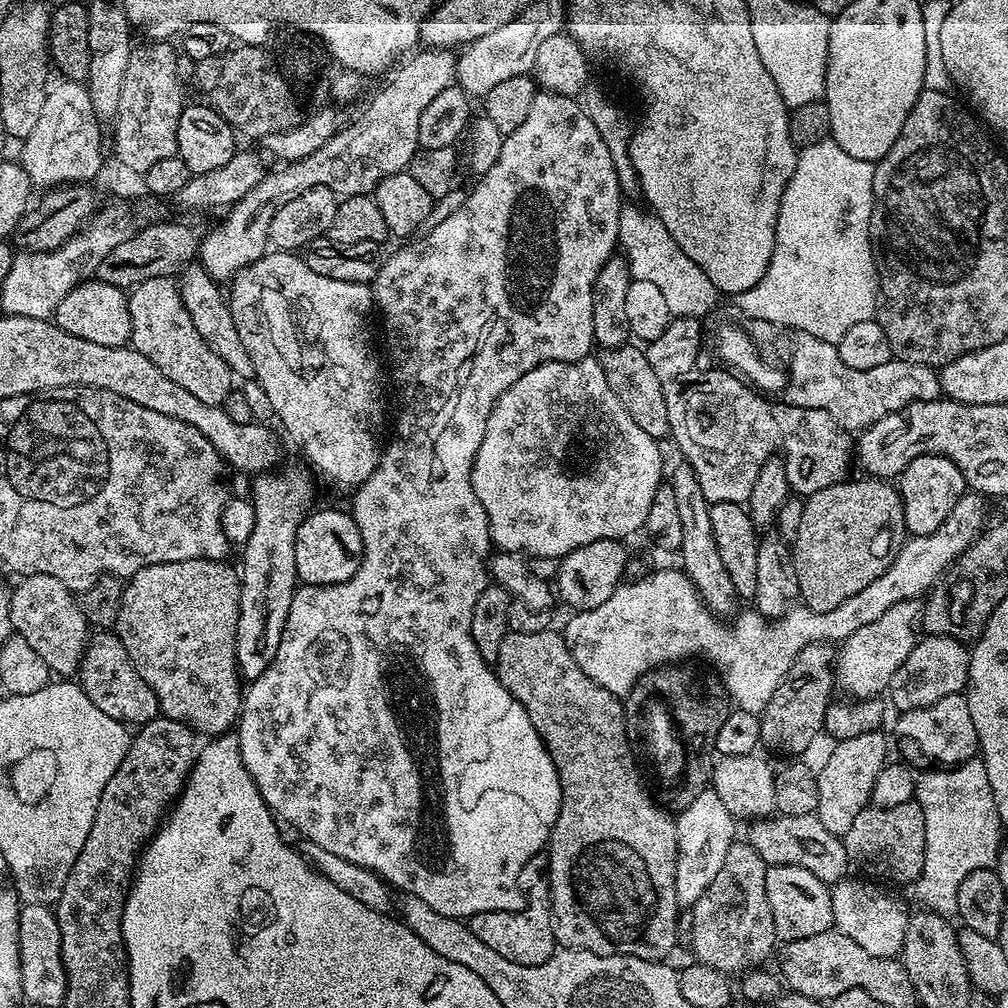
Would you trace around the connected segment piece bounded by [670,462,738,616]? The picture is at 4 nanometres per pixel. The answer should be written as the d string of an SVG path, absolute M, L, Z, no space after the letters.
M686 462L672 472L670 487L674 490L674 502L678 502L678 514L682 518L682 546L678 549L678 556L684 565L682 571L689 576L696 591L700 593L707 608L719 616L727 616L738 603L736 587L730 582L730 573L718 555L718 546L714 542L714 529L710 527L708 513L708 499L702 494L702 486L698 486L698 478L694 470Z

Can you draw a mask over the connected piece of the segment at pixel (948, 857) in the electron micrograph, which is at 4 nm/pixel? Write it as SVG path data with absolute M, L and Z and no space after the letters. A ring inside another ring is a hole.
M973 758L966 761L964 764L955 765L951 768L948 766L941 767L939 770L928 770L925 776L921 775L916 781L916 795L914 797L917 804L922 806L922 814L926 818L926 862L924 863L924 869L920 875L920 879L915 881L914 889L916 888L916 896L921 900L923 907L930 912L937 912L940 916L946 916L949 918L955 917L959 910L958 908L958 890L965 881L966 876L974 870L982 870L983 868L991 868L996 863L998 854L1002 847L1002 841L1005 829L1000 823L1000 815L998 814L998 806L994 802L994 790L990 790L990 774L986 772L986 766L983 759Z

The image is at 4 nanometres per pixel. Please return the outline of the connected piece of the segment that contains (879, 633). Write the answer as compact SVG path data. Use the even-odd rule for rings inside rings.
M919 599L903 600L882 618L862 626L862 630L854 630L850 638L842 641L834 665L836 684L844 687L849 697L858 700L871 700L881 695L880 691L887 689L892 683L894 674L906 662L910 650L918 639L918 625L922 620L922 604Z

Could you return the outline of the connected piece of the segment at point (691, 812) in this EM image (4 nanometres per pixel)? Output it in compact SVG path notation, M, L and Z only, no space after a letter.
M706 790L683 808L675 817L678 834L678 850L680 857L676 863L676 893L681 906L691 906L706 894L706 886L714 882L718 870L722 870L722 862L726 858L726 850L734 843L732 836L738 827L737 821L722 804L722 798L714 790Z

